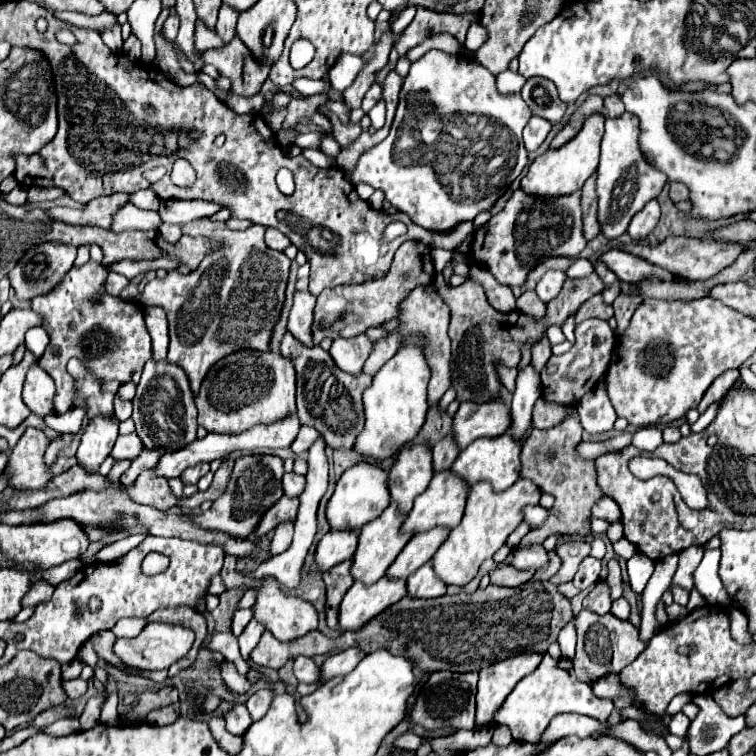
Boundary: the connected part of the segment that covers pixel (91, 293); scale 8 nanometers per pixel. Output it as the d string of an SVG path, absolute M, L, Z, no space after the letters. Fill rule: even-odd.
M90 260L82 268L72 268L56 286L56 290L48 292L46 296L32 298L32 310L36 310L40 318L44 318L42 328L50 336L50 344L46 346L38 364L56 382L56 414L64 414L74 408L76 380L66 370L70 358L82 360L88 370L92 370L92 374L102 382L118 380L138 384L142 368L152 356L150 334L144 324L142 306L130 300L122 300L120 296L100 294L100 290L104 290L106 278L108 270ZM96 294L100 294L100 302L92 302Z

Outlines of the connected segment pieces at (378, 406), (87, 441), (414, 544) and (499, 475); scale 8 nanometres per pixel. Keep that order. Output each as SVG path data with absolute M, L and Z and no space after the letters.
M402 346L390 362L386 362L376 374L372 386L364 392L364 430L358 434L354 442L354 450L364 458L386 460L394 456L404 444L412 442L420 432L428 402L426 402L426 386L430 380L430 370L424 354L418 346Z
M94 418L84 428L80 448L76 452L78 466L86 472L98 472L104 458L110 454L118 438L118 420L116 418Z
M428 530L428 534L416 534L410 538L410 542L404 546L404 550L398 554L398 558L392 562L392 566L386 570L388 578L406 580L412 572L416 572L422 564L426 564L434 552L440 548L440 544L446 540L448 530Z
M504 432L502 436L496 436L496 438L480 438L476 442L472 442L468 448L464 448L456 462L452 464L452 472L462 478L468 486L474 486L476 482L480 480L486 480L492 484L492 488L496 492L502 492L506 488L510 488L516 480L518 480L518 474L520 474L520 450L522 450L522 444L512 440L512 436L508 432Z

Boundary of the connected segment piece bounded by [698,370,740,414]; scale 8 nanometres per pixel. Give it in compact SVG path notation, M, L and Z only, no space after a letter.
M728 370L728 372L724 372L724 374L720 374L720 378L716 378L716 382L712 382L712 386L706 390L702 402L698 404L698 412L702 414L712 402L722 400L724 394L732 388L732 384L734 384L738 378L740 378L740 372L738 372L738 370Z

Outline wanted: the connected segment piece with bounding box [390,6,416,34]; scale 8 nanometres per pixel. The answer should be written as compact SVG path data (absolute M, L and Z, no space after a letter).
M406 6L400 14L390 16L390 28L392 28L392 34L402 32L402 30L412 22L414 14L416 14L416 8L414 8L414 6Z

